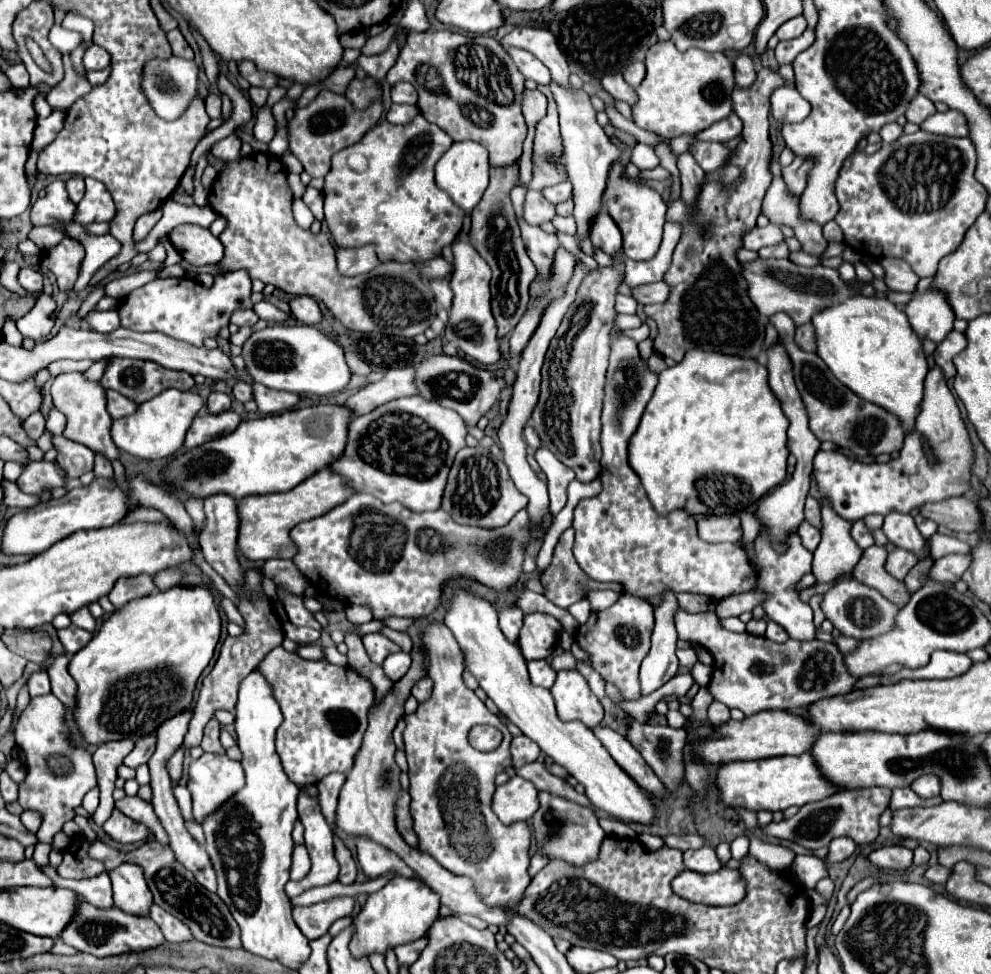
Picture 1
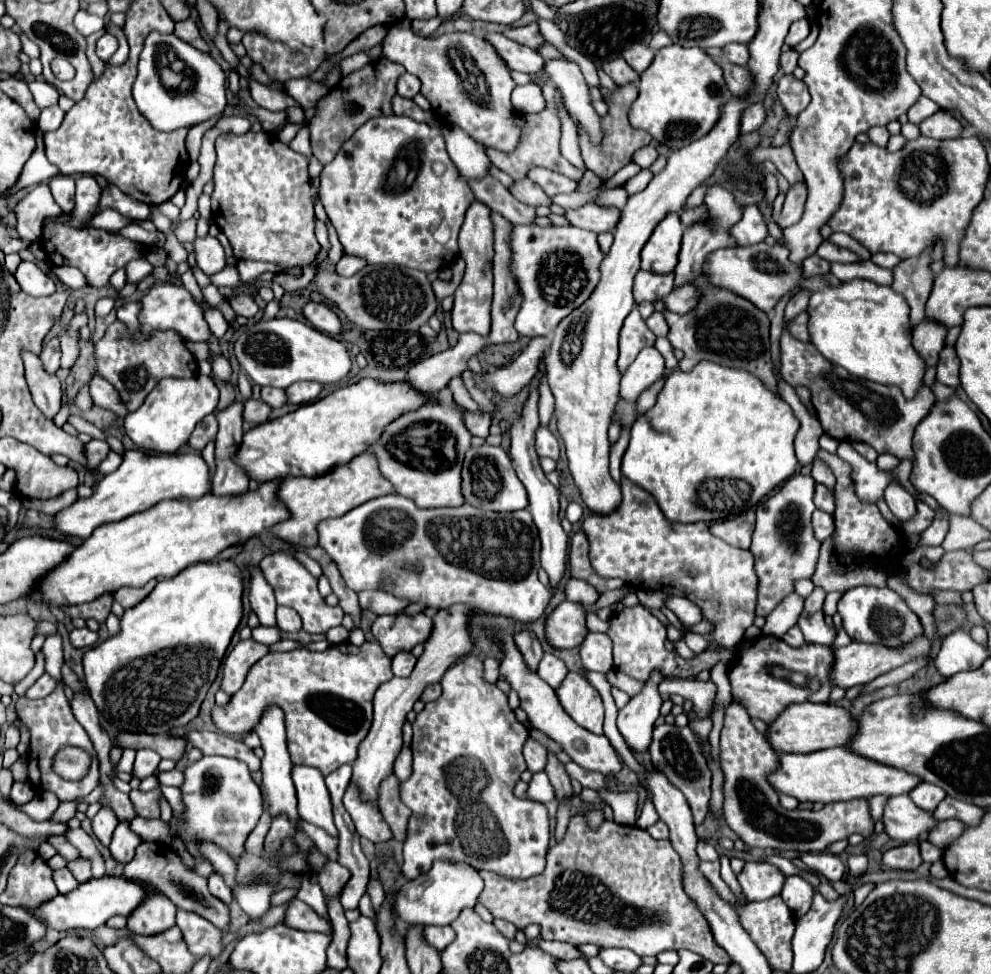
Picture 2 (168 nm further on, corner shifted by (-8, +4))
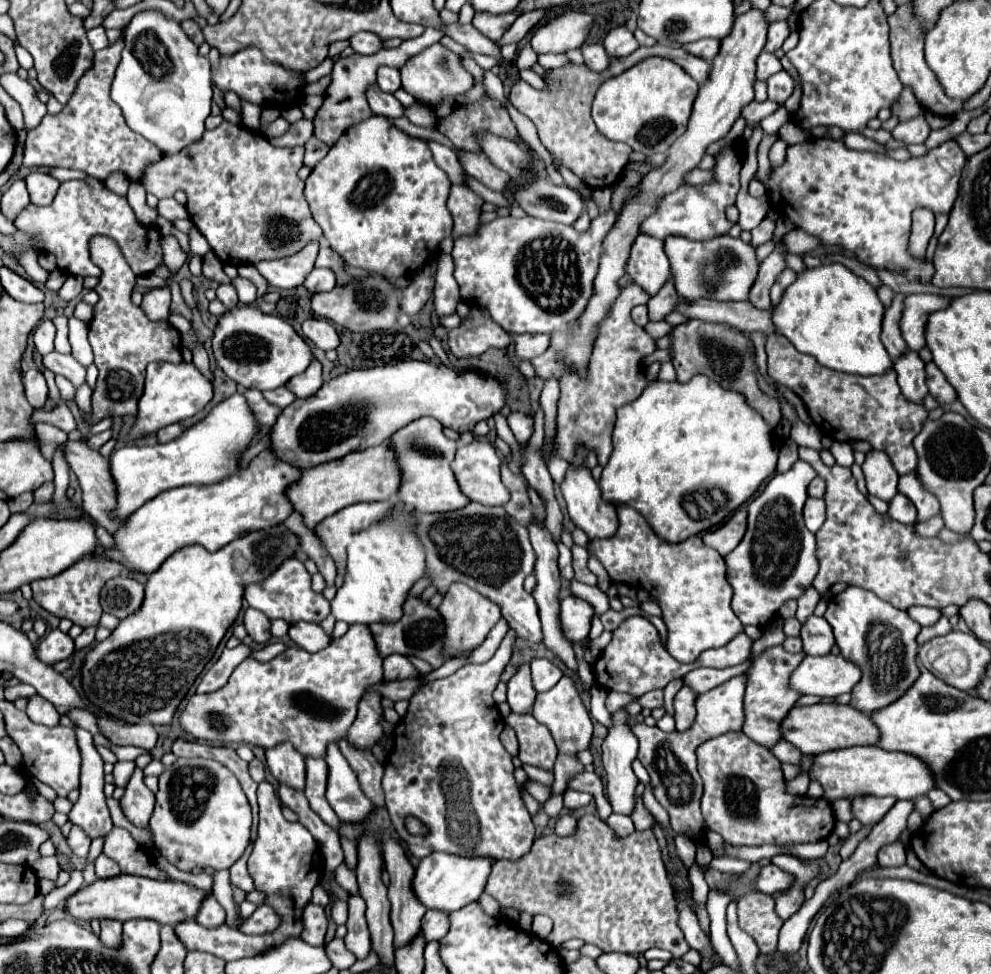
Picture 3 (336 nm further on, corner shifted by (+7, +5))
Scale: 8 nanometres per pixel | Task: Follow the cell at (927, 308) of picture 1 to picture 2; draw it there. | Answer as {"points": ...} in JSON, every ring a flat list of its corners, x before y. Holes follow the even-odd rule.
{"points":[[924,320,920,326,912,330,912,346,916,352,922,354,926,368,938,364,938,354,944,348,944,338,946,338,946,328,930,320]]}

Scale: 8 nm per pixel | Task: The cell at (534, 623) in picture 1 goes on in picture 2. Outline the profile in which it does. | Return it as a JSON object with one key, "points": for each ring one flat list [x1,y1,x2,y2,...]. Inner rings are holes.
{"points":[[566,600,546,620,546,638,554,648,576,648,586,634,586,610,582,604]]}

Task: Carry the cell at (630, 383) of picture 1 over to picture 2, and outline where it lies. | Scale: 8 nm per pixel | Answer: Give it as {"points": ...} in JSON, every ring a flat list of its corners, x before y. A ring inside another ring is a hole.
{"points":[[622,478,622,496,620,510,608,516,590,514,582,522,590,542,590,562,594,570,604,578,620,578,636,588,658,589,696,602,704,620,714,628,710,634,684,634,684,642,694,654,704,652,710,644,722,648,738,646,756,616,758,578,752,554,712,536,704,522,676,524,666,520,656,500,626,478]]}

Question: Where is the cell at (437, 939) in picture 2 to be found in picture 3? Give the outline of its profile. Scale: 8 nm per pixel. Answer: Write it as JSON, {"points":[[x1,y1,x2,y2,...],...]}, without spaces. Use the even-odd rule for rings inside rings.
{"points":[[425,913,421,919,421,933,425,941,439,941,447,935,449,931,449,919,447,913]]}

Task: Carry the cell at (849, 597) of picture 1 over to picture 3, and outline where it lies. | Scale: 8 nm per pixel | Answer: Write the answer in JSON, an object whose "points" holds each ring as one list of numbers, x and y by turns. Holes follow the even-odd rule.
{"points":[[851,585,829,601,825,619,833,627,841,655,855,661,863,671,861,681,853,687,851,707,863,713,881,709,901,697,901,693,905,693,905,689,909,689,909,685,919,677,915,637,921,627,909,619,907,611,881,601,867,589]]}

